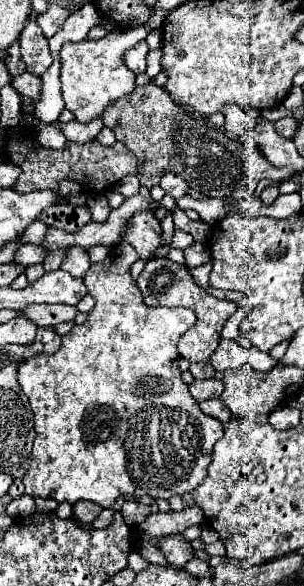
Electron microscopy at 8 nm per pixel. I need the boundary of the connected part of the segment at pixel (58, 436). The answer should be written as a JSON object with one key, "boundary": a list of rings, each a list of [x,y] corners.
{"boundary":[[[124,240],[120,244],[116,244],[110,252],[112,254],[108,254],[102,262],[92,264],[84,276],[84,282],[86,282],[90,294],[96,298],[96,306],[90,310],[88,320],[82,326],[74,326],[66,336],[62,336],[62,346],[58,352],[36,354],[18,366],[18,384],[20,384],[22,392],[28,396],[30,406],[34,410],[34,430],[36,430],[36,440],[34,440],[34,450],[32,450],[34,462],[22,480],[26,486],[26,494],[34,496],[34,498],[36,496],[54,498],[56,502],[70,502],[70,504],[74,504],[78,500],[90,500],[102,508],[112,508],[116,498],[124,496],[124,494],[132,494],[138,498],[152,496],[152,498],[164,498],[164,500],[168,500],[176,494],[182,496],[186,492],[192,492],[198,484],[202,484],[202,480],[206,478],[206,470],[210,466],[210,460],[212,460],[212,448],[224,434],[224,424],[220,420],[214,420],[212,416],[206,416],[200,410],[198,402],[190,396],[188,386],[180,378],[176,344],[178,344],[180,336],[190,326],[194,326],[196,314],[188,308],[150,308],[150,306],[146,306],[136,282],[130,276],[130,266],[140,256]]]}

